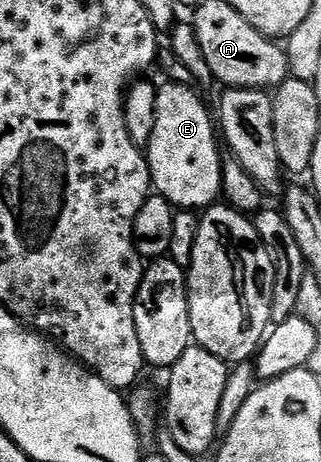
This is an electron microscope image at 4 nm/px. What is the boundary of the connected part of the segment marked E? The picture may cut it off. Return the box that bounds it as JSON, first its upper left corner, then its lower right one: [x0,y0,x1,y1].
[146,83,224,209]

